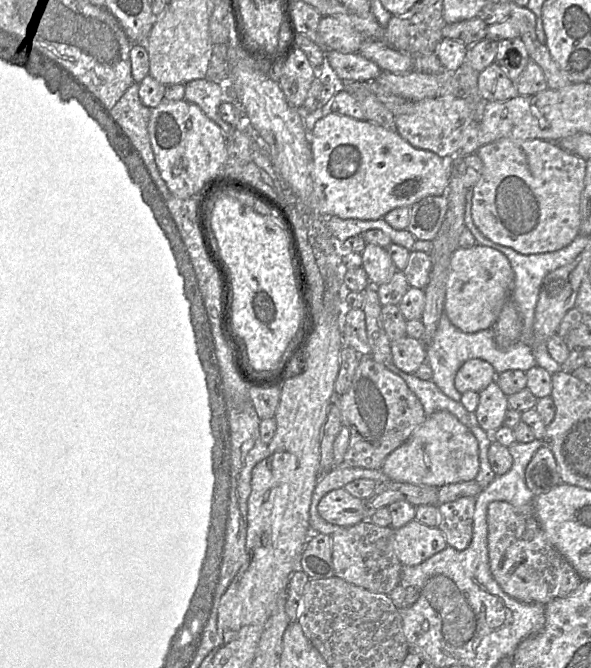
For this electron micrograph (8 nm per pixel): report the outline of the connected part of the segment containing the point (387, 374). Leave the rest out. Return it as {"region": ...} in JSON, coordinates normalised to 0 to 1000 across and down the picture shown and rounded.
{"region":[[[613,534],[592,579],[582,590],[567,593],[567,600],[575,612],[579,635],[592,647],[589,674],[582,693],[575,698],[645,702],[653,684],[679,668],[723,624],[712,602],[692,582],[687,572],[628,534]]]}

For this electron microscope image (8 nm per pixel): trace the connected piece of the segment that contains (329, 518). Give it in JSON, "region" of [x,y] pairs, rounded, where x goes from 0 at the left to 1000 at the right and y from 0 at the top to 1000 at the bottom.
{"region":[[[582,731],[553,738],[538,754],[538,766],[552,781],[574,789],[599,787],[616,778],[614,750]]]}

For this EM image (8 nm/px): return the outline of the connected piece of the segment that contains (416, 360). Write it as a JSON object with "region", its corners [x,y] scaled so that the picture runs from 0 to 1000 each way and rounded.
{"region":[[[685,501],[663,510],[660,519],[663,543],[689,560],[701,560],[719,540],[721,518],[711,507]]]}

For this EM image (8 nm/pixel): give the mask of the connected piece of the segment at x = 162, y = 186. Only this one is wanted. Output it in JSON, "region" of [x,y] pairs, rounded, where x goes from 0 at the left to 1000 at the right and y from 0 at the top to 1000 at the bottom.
{"region":[[[227,123],[215,133],[188,163],[188,171],[218,204],[228,220],[237,226],[277,296],[286,301],[294,292],[272,263],[262,241],[250,196],[257,162],[245,159],[239,153],[235,145],[235,126]]]}

